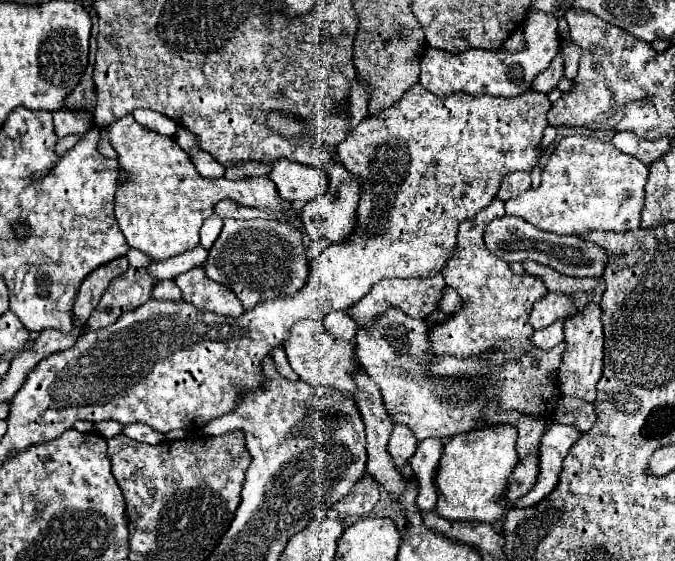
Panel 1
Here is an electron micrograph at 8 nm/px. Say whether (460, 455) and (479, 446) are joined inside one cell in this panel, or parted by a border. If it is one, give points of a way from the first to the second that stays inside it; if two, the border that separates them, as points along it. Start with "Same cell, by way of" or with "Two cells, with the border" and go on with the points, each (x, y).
Same cell, by way of (474, 460)

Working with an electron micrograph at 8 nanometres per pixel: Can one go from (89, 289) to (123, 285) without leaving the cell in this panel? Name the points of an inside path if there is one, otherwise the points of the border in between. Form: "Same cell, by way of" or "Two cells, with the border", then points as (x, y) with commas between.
Two cells, with the border (94, 309), (100, 303), (101, 297), (104, 295), (106, 288), (112, 283), (112, 280), (125, 274), (129, 267)

